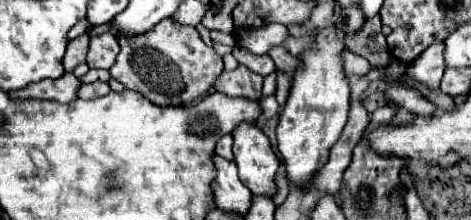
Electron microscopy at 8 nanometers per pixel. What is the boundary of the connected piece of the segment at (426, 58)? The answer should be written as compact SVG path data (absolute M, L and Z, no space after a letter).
M436 43L430 45L424 53L420 53L416 57L416 61L412 61L406 67L406 75L418 83L422 83L424 87L428 87L430 91L440 89L440 79L444 73L444 59L442 59L442 51L444 51L444 43Z

